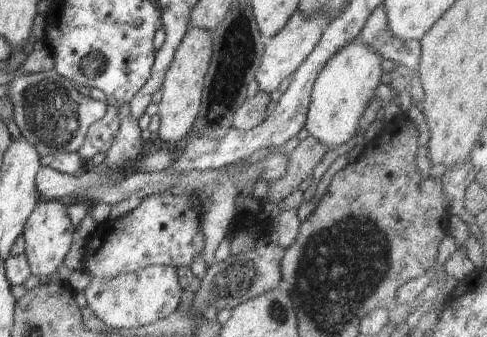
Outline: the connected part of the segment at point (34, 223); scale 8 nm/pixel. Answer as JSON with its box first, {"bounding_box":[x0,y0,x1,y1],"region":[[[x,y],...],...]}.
{"bounding_box":[22,200,76,284],"region":[[[39,200],[25,221],[22,232],[26,242],[24,255],[27,257],[30,271],[41,278],[40,284],[48,283],[57,278],[54,275],[55,271],[69,252],[71,242],[76,238],[73,224],[67,214],[67,208],[67,201]]]}

